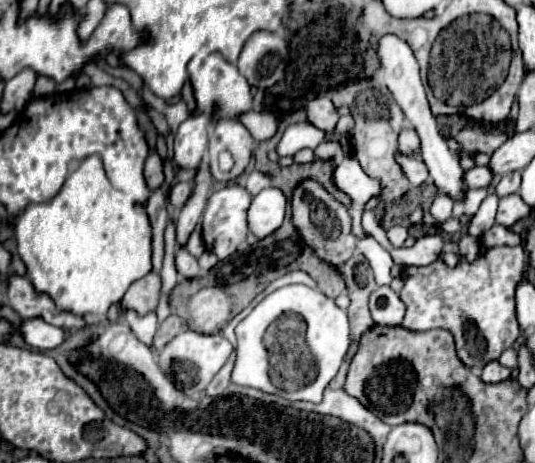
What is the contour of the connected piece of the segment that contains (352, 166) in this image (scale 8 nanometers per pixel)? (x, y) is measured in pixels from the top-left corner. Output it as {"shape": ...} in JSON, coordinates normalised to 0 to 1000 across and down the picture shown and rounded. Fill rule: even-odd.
{"shape":[[[641,339],[634,348],[634,361],[626,365],[622,378],[622,395],[634,413],[645,413],[658,432],[660,456],[656,458],[658,492],[662,505],[677,516],[686,510],[675,484],[677,460],[682,449],[682,438],[708,421],[708,395],[697,391],[671,356],[671,348],[664,339]],[[637,352],[645,356],[637,365]]]}

